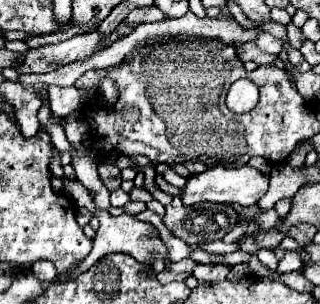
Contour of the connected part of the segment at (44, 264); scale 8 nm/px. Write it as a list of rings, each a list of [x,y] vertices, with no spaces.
[[[47,260],[36,262],[31,271],[40,280],[53,280],[56,277],[56,270],[53,263]]]

